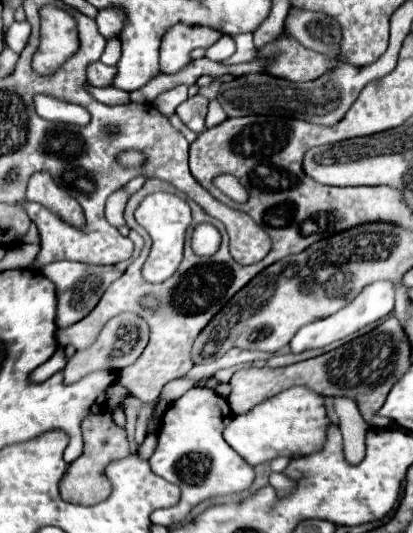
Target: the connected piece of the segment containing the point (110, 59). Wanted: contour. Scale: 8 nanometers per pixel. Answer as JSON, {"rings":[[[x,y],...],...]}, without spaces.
{"rings":[[[108,40],[108,44],[106,44],[104,54],[102,54],[100,60],[102,60],[106,66],[116,66],[118,60],[120,60],[120,56],[122,56],[122,46],[120,46],[120,42],[118,42],[118,40]]]}

